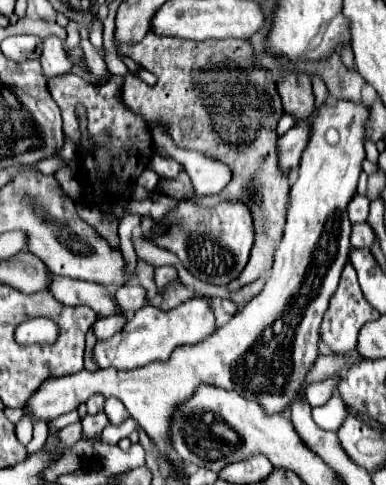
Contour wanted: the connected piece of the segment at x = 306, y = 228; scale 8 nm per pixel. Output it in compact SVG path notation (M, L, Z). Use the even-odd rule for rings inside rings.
M334 101L332 105L330 105L330 103L326 103L326 105L322 105L320 109L316 109L316 117L312 117L312 123L310 123L308 143L306 143L306 149L304 149L302 159L300 159L298 179L296 179L296 183L294 183L294 185L292 185L292 189L290 189L290 205L288 205L288 215L286 215L286 227L284 227L284 235L282 235L282 241L280 241L280 245L278 245L278 251L274 253L272 275L270 275L270 279L266 281L264 289L262 289L256 297L252 297L252 301L250 301L244 309L240 309L240 311L238 311L238 313L236 313L236 315L234 315L226 325L218 327L218 329L216 329L208 339L204 339L204 341L200 341L200 343L196 343L196 345L176 347L176 349L172 351L172 355L170 355L170 359L168 359L168 361L152 361L152 363L148 363L148 365L144 365L144 367L136 367L136 369L128 369L128 371L116 371L116 369L86 371L86 369L84 369L84 371L80 371L80 373L74 373L74 375L64 375L64 377L48 379L48 383L40 385L40 387L38 387L38 391L36 391L27 401L24 407L26 414L22 419L20 419L20 423L16 423L16 439L20 439L20 443L24 443L24 445L28 445L28 443L30 443L30 439L32 439L31 416L35 416L36 418L44 419L49 422L64 413L77 409L81 403L85 403L92 395L94 395L94 393L100 393L100 395L104 395L106 399L108 399L108 397L118 397L118 399L124 403L124 407L128 409L128 413L132 415L132 419L134 419L134 421L144 429L144 433L152 439L152 443L156 445L156 449L158 449L160 457L162 457L166 463L176 463L176 459L170 455L170 423L172 423L172 415L174 415L176 407L180 407L180 403L188 401L188 397L192 397L192 393L194 393L194 391L196 391L196 387L200 387L200 385L214 385L214 387L222 387L222 389L226 389L226 391L236 391L236 393L238 393L238 395L242 395L244 399L258 401L258 403L260 403L268 413L284 411L284 409L292 403L292 399L298 395L298 391L304 387L306 373L310 371L310 367L314 365L314 361L316 361L316 357L318 357L318 339L320 339L320 323L322 323L322 315L324 315L324 311L328 309L328 299L334 295L334 291L336 291L336 287L338 287L340 273L342 273L344 265L348 263L348 255L350 255L350 229L352 229L352 225L350 225L350 221L348 221L346 207L348 207L348 203L350 203L352 195L356 193L356 183L358 183L358 177L360 177L360 173L362 173L360 163L366 159L366 153L364 153L364 123L366 123L366 119L368 119L368 109L366 109L366 105L364 105L364 103ZM330 129L334 129L334 131L338 133L338 139L336 139L336 141L330 141L330 139L326 137Z

